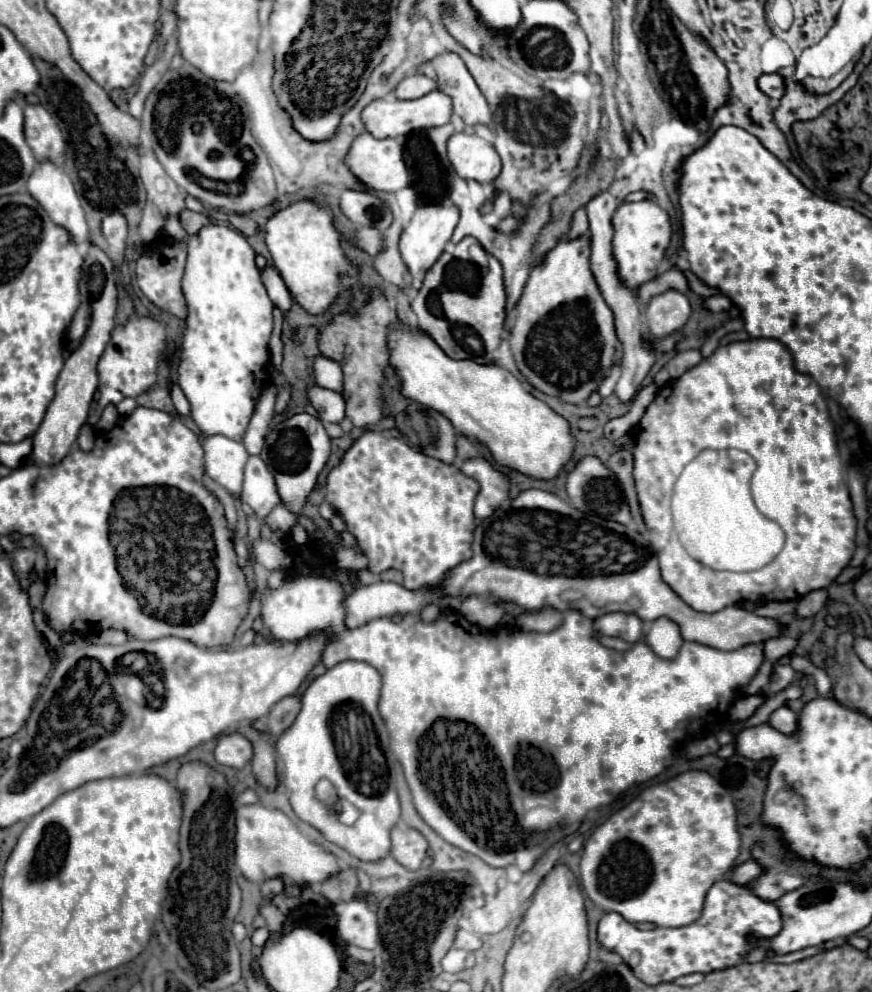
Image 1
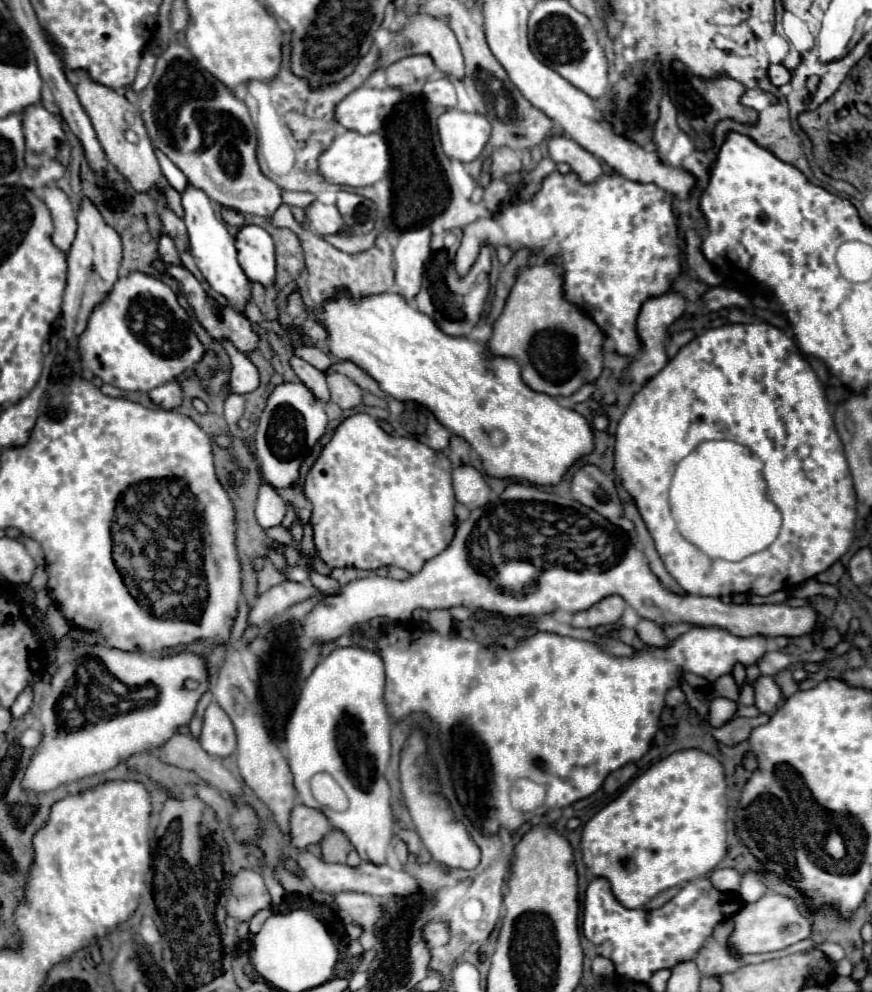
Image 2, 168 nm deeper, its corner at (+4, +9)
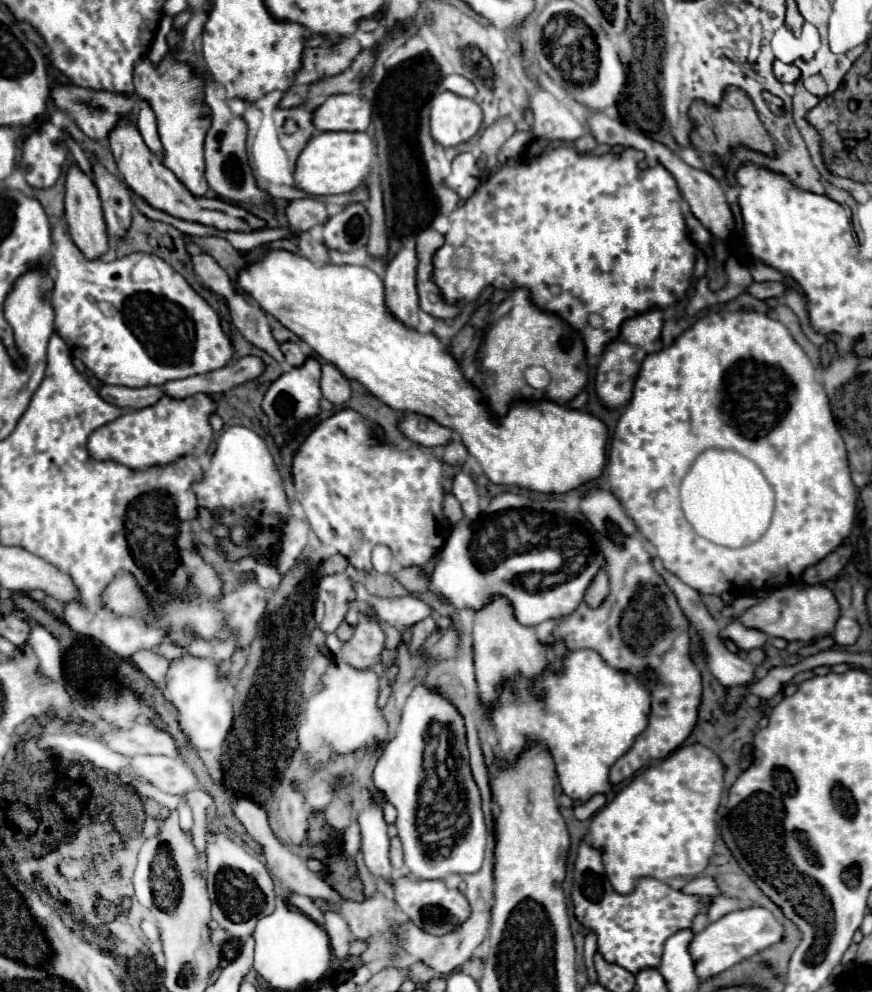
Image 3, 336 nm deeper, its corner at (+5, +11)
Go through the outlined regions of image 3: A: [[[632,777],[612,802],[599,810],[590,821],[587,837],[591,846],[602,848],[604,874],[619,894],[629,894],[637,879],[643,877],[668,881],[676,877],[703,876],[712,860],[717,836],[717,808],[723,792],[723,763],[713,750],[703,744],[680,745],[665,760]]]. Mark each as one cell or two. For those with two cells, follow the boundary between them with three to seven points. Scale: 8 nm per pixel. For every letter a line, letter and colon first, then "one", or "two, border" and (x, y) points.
A: one

